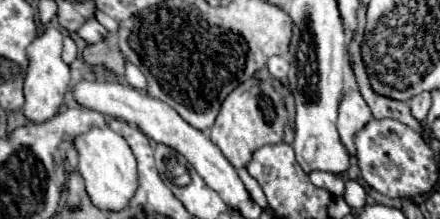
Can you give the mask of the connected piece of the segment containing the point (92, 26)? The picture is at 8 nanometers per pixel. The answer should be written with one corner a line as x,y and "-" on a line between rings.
89,19
77,33
87,43
99,43
99,41
103,41
109,35
109,31
99,21
95,21
95,19

